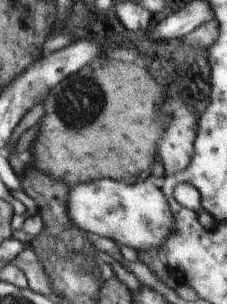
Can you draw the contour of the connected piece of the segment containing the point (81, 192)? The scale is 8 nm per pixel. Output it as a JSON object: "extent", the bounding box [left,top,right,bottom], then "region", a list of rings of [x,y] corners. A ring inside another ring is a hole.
{"extent":[67,178,173,252],"region":[[[110,178],[78,183],[69,188],[67,214],[71,222],[85,232],[93,232],[129,246],[138,252],[158,248],[173,232],[173,213],[167,197],[149,179],[129,184]]]}

